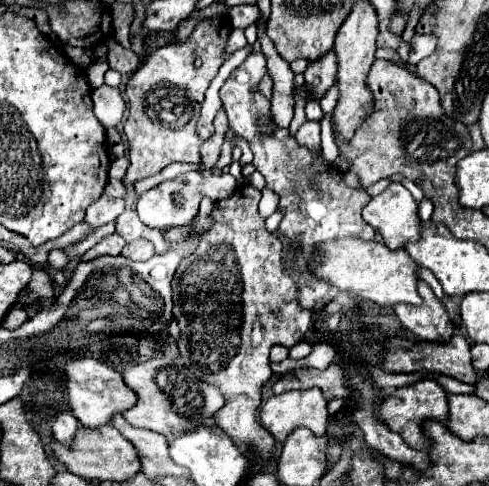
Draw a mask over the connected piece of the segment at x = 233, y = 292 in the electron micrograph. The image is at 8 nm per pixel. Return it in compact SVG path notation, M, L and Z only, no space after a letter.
M245 183L239 185L231 197L217 201L213 209L213 227L201 237L197 251L181 261L171 287L173 315L181 329L177 347L179 355L185 359L183 365L201 377L201 381L219 387L225 397L225 405L213 415L213 421L233 439L233 443L237 443L237 447L247 447L261 459L269 459L275 453L275 439L257 421L261 389L273 375L269 367L269 351L273 345L283 345L287 349L297 345L311 327L311 311L299 305L299 287L295 279L289 279L281 269L283 243L279 235L265 229L265 219L257 211L259 199L261 191Z

